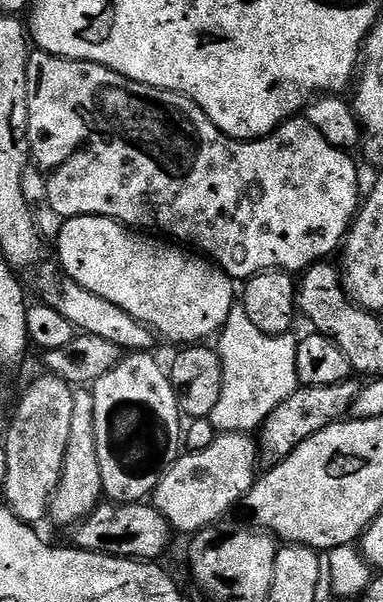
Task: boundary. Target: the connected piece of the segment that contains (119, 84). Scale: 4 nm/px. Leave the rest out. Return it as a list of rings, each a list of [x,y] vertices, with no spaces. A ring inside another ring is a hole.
[[[40,51],[30,52],[29,55],[27,95],[29,96],[29,151],[37,168],[45,175],[49,205],[62,219],[110,217],[111,220],[128,225],[131,229],[164,235],[182,246],[200,251],[227,276],[244,283],[255,274],[265,273],[269,269],[284,269],[286,273],[297,275],[308,269],[310,265],[324,262],[328,258],[325,256],[344,242],[349,226],[356,218],[359,198],[362,196],[361,189],[357,186],[356,163],[349,158],[352,156],[346,150],[336,149],[334,145],[327,143],[327,139],[323,139],[323,135],[319,135],[319,131],[315,131],[315,127],[311,127],[311,123],[306,121],[304,116],[289,118],[273,133],[260,137],[258,141],[236,141],[234,137],[227,136],[190,97],[166,89],[147,87],[143,83],[135,83],[94,61],[72,61],[66,57],[56,57]]]

